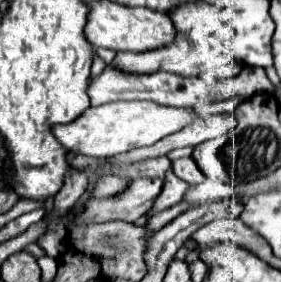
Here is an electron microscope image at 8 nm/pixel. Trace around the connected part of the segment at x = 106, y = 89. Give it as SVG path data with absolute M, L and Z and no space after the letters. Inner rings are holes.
M106 66L106 70L96 80L92 80L88 94L90 94L92 106L116 102L116 100L150 100L162 106L188 106L190 108L202 100L208 100L210 88L200 78L184 78L184 76L176 76L168 72L134 76L134 74L124 74L124 72L118 72Z

